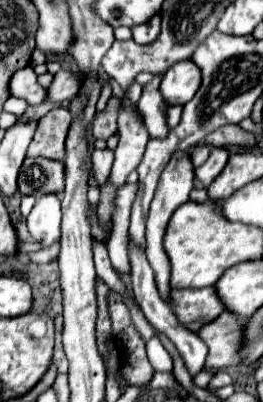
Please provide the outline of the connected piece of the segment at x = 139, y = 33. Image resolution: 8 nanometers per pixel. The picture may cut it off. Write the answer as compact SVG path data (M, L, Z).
M153 16L151 22L145 22L141 26L135 26L131 30L133 30L133 40L137 44L151 44L151 42L155 42L155 38L159 38L161 18L159 16Z

